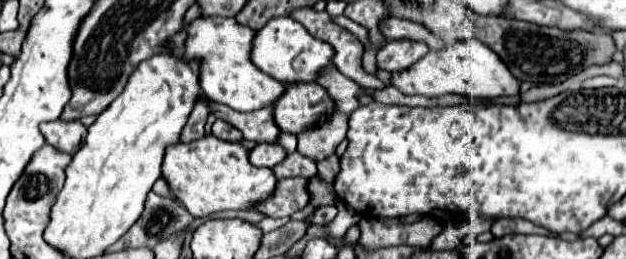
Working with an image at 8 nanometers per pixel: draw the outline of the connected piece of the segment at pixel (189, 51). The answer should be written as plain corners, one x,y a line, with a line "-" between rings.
220,16
196,18
186,26
182,58
186,58
186,62
200,62
200,88
212,102
226,104
238,112
248,112
258,110
258,106
272,106
280,98
284,84
260,72
250,62
250,46
254,34
254,30
238,24
234,18

